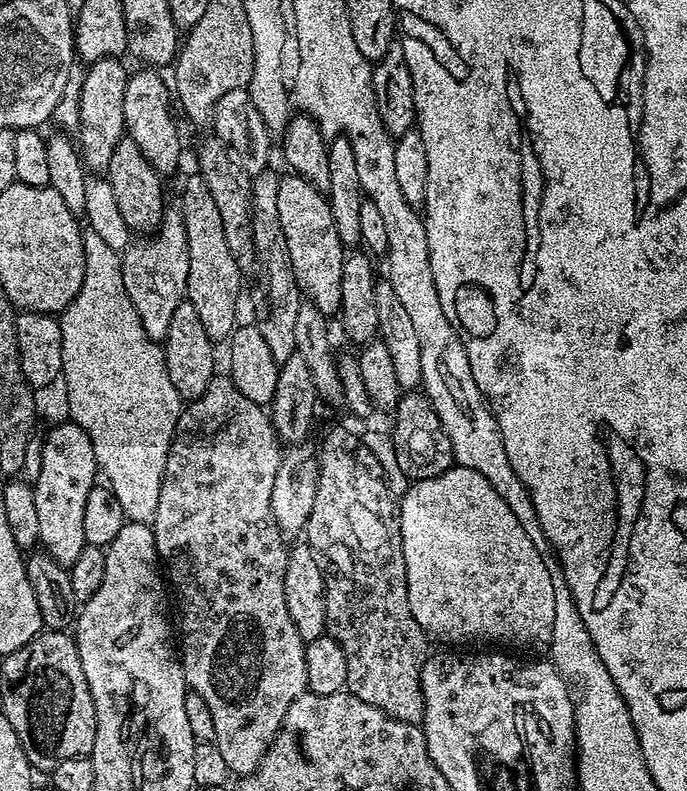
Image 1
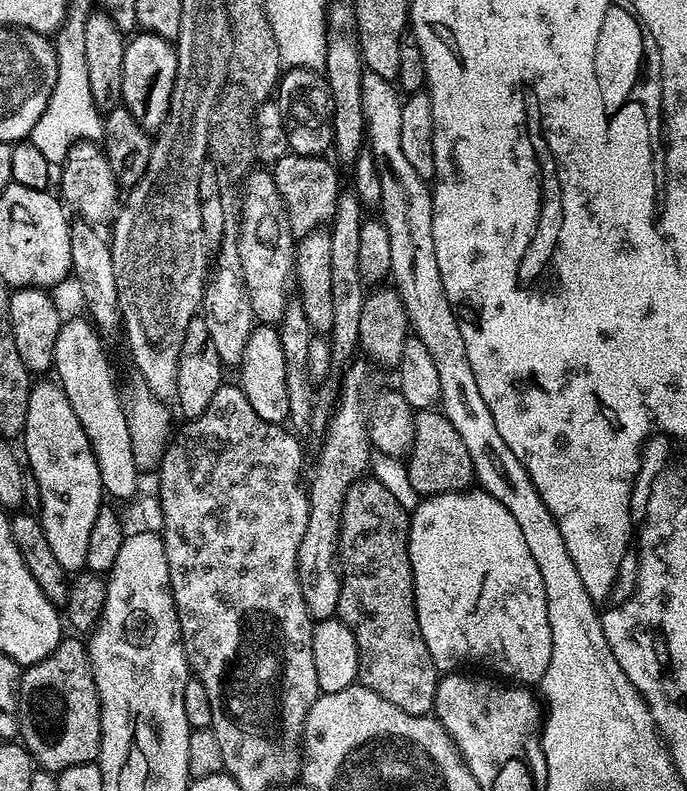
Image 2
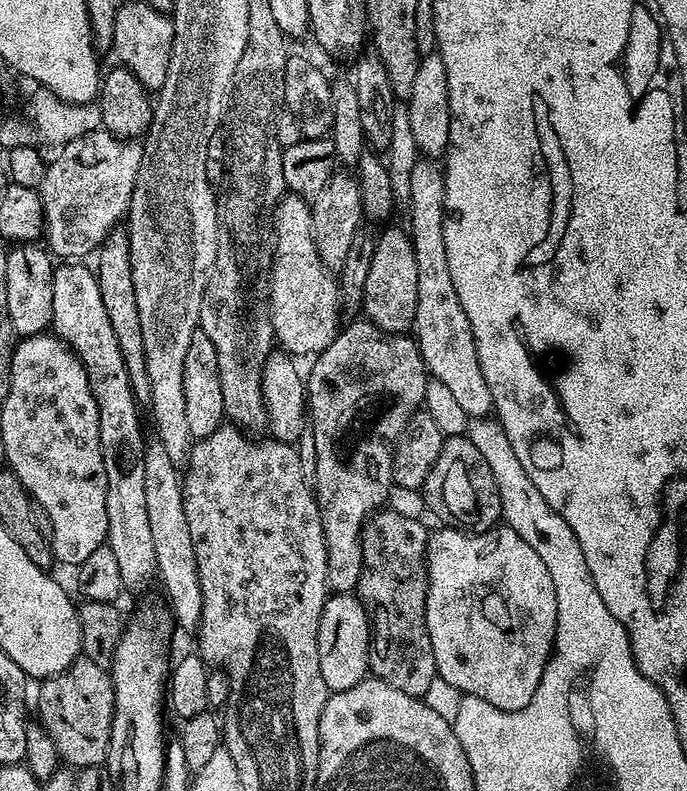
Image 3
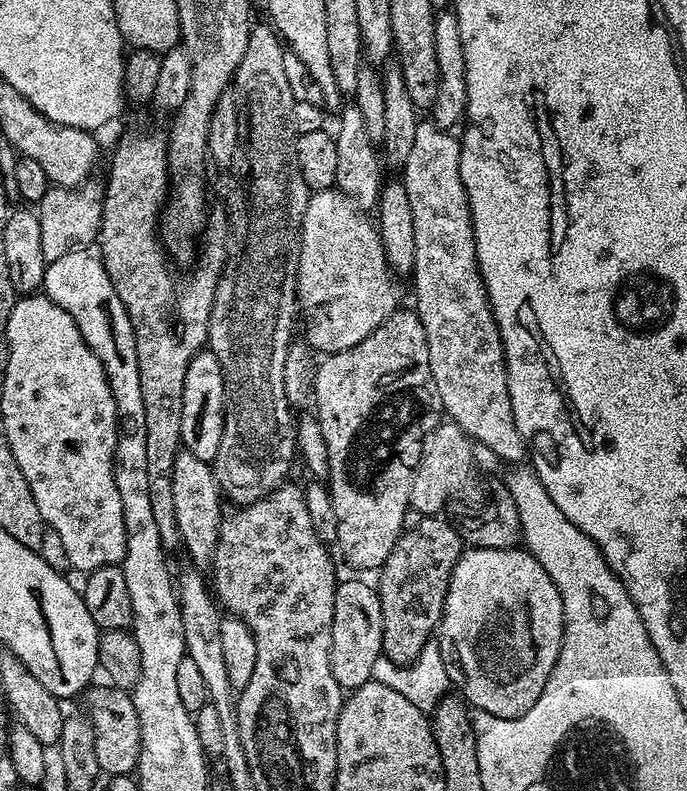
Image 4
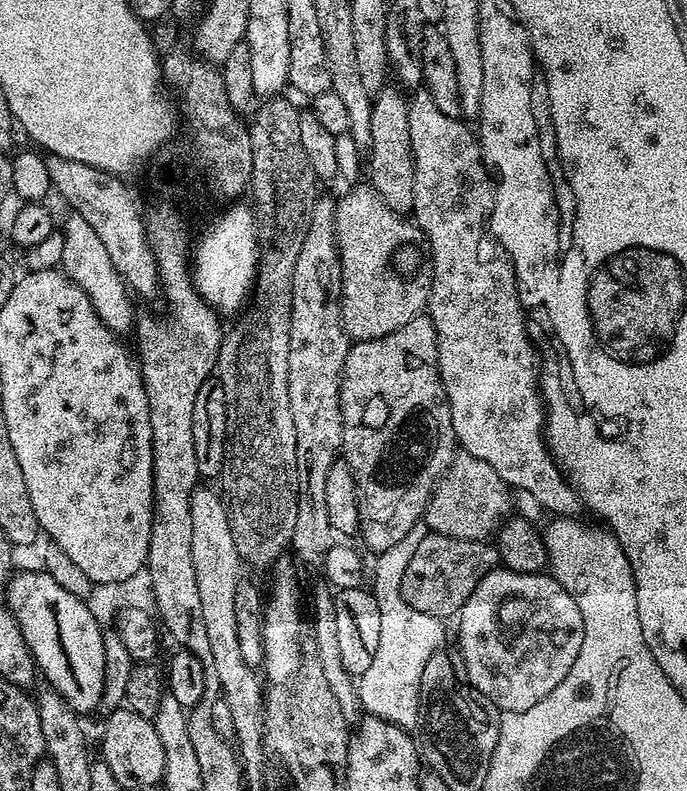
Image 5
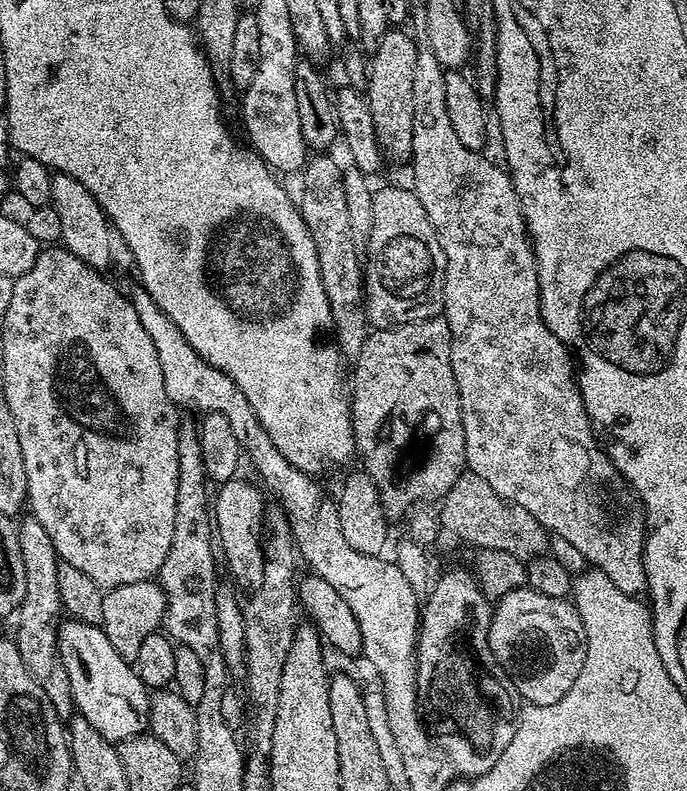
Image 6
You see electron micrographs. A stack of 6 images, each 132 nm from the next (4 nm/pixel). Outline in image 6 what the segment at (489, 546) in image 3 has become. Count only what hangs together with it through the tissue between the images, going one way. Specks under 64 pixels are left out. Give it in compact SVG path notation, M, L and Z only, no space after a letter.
M527 586L515 588L500 600L495 601L492 609L492 625L488 631L488 647L490 656L498 665L499 671L516 687L515 695L528 700L529 705L538 708L549 708L558 698L562 698L574 686L574 678L582 671L582 662L586 662L586 646L588 639L584 633L584 623L575 607L567 599L546 598L546 594L538 594Z

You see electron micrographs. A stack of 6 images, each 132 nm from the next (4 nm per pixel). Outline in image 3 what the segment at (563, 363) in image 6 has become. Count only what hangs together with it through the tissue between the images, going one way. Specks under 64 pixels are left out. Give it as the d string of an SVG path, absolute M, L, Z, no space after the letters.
M417 159L414 170L410 170L410 186L408 187L408 224L414 258L418 261L418 306L416 307L416 322L414 339L420 345L420 356L428 369L431 379L442 382L442 386L450 389L454 399L462 410L466 410L469 418L484 418L493 411L490 386L486 386L486 378L482 378L482 366L478 362L478 350L474 342L474 330L470 330L470 318L466 318L466 310L458 300L454 290L454 282L450 282L450 266L446 264L446 238L442 236L444 225L444 170L435 159Z

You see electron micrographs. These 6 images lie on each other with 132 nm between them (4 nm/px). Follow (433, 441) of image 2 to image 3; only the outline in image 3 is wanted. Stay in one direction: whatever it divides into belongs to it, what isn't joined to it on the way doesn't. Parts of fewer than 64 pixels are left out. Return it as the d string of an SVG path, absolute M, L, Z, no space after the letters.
M467 434L445 439L430 474L426 474L422 493L427 511L431 514L433 512L445 525L462 528L466 532L489 532L501 523L502 498L498 498L498 482L494 482L494 473L490 471L486 458L482 458L482 454L475 448L474 442L470 442Z

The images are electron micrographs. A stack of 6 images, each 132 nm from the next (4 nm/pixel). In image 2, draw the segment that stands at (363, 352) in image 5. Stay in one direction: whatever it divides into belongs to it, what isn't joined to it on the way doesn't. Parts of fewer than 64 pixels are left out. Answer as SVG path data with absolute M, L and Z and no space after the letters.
M353 363L344 376L344 389L340 392L340 401L337 402L335 411L328 417L328 427L322 433L324 445L316 456L316 469L312 472L312 485L307 485L308 493L308 521L306 534L302 534L302 542L298 546L298 578L302 586L302 598L306 602L306 610L311 614L313 621L331 620L336 616L338 594L340 593L340 569L338 567L338 545L340 542L340 515L344 495L355 480L361 479L369 471L374 449L368 441L368 421L366 419L366 395L364 387L368 384L367 363Z

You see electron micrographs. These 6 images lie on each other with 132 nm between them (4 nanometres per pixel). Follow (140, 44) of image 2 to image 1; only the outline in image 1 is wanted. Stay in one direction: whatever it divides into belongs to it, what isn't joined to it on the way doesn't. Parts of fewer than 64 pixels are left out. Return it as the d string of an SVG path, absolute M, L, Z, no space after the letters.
M133 71L126 82L126 94L122 98L122 114L126 135L142 150L142 155L148 159L150 166L160 173L161 177L168 175L180 164L180 132L176 129L176 120L172 117L174 100L170 88L164 85L159 71Z

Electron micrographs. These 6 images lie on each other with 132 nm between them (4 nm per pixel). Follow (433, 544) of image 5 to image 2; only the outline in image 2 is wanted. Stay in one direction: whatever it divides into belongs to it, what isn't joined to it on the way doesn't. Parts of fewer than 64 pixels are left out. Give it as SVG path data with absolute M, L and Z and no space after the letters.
M361 478L348 487L340 515L340 593L336 616L350 626L354 642L358 642L359 683L386 698L386 702L394 702L394 706L398 706L398 710L406 710L406 714L426 716L436 707L438 669L430 658L430 650L426 650L416 617L416 595L412 589L412 567L408 553L409 519L410 512L398 504L382 482Z

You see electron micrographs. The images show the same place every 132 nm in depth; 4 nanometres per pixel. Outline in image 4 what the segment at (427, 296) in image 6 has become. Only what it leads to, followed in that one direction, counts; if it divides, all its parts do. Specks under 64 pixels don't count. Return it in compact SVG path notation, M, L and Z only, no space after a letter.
M335 187L312 192L302 218L300 253L296 263L296 303L302 320L304 316L308 346L317 353L320 351L320 354L341 352L350 350L350 346L358 346L362 338L378 330L378 326L382 326L384 320L401 307L399 283L401 281L386 262L380 229L376 227L373 217Z

